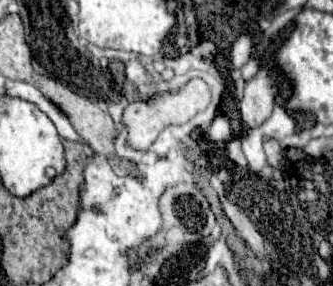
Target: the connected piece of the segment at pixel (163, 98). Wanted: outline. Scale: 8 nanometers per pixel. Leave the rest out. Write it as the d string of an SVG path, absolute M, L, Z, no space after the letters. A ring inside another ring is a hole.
M194 77L180 89L152 95L146 101L128 103L128 107L124 109L124 123L128 125L128 143L136 149L148 149L162 129L166 129L168 125L180 125L184 121L190 121L196 113L204 111L210 105L210 99L212 99L212 91L208 83L200 77Z

